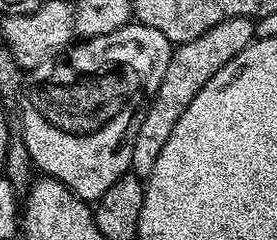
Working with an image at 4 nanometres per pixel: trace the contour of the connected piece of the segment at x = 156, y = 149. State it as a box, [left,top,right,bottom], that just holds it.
[130,17,256,179]

